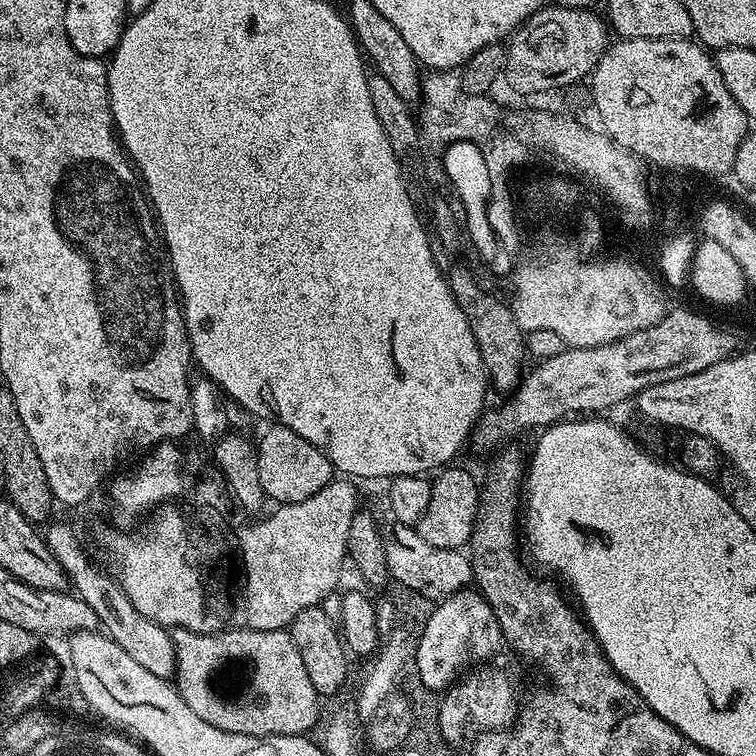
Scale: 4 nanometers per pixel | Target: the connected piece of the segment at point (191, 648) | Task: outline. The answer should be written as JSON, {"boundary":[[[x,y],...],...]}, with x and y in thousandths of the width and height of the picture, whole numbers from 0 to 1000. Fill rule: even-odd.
{"boundary":[[[245,831],[226,832],[233,861],[233,892],[230,903],[238,922],[278,960],[310,971],[332,974],[401,974],[411,970],[423,947],[426,923],[410,903],[405,880],[389,844],[381,833],[333,833],[303,831],[300,836],[258,836]]]}

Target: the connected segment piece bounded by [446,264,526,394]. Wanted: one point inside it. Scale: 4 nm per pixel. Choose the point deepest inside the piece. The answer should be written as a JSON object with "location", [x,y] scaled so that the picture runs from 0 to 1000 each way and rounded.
{"location":[664,455]}

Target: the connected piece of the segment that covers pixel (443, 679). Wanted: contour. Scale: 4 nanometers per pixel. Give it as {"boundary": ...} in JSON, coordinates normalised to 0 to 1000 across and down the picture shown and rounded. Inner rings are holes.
{"boundary":[[[630,780],[606,782],[582,794],[563,815],[548,884],[556,888],[557,902],[582,918],[598,909],[604,889],[614,892],[626,881],[639,880],[644,874],[640,872],[653,866],[661,852],[661,824],[643,791]]]}

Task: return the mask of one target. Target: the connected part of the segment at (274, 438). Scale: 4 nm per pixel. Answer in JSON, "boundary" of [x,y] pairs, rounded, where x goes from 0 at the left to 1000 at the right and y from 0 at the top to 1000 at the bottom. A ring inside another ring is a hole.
{"boundary":[[[361,560],[360,566],[354,566],[344,577],[344,587],[337,589],[341,601],[341,632],[344,642],[349,646],[349,655],[356,663],[365,661],[366,668],[388,667],[389,664],[405,664],[421,648],[426,648],[442,632],[439,612],[410,585],[405,585],[401,574],[384,569],[380,561]]]}

